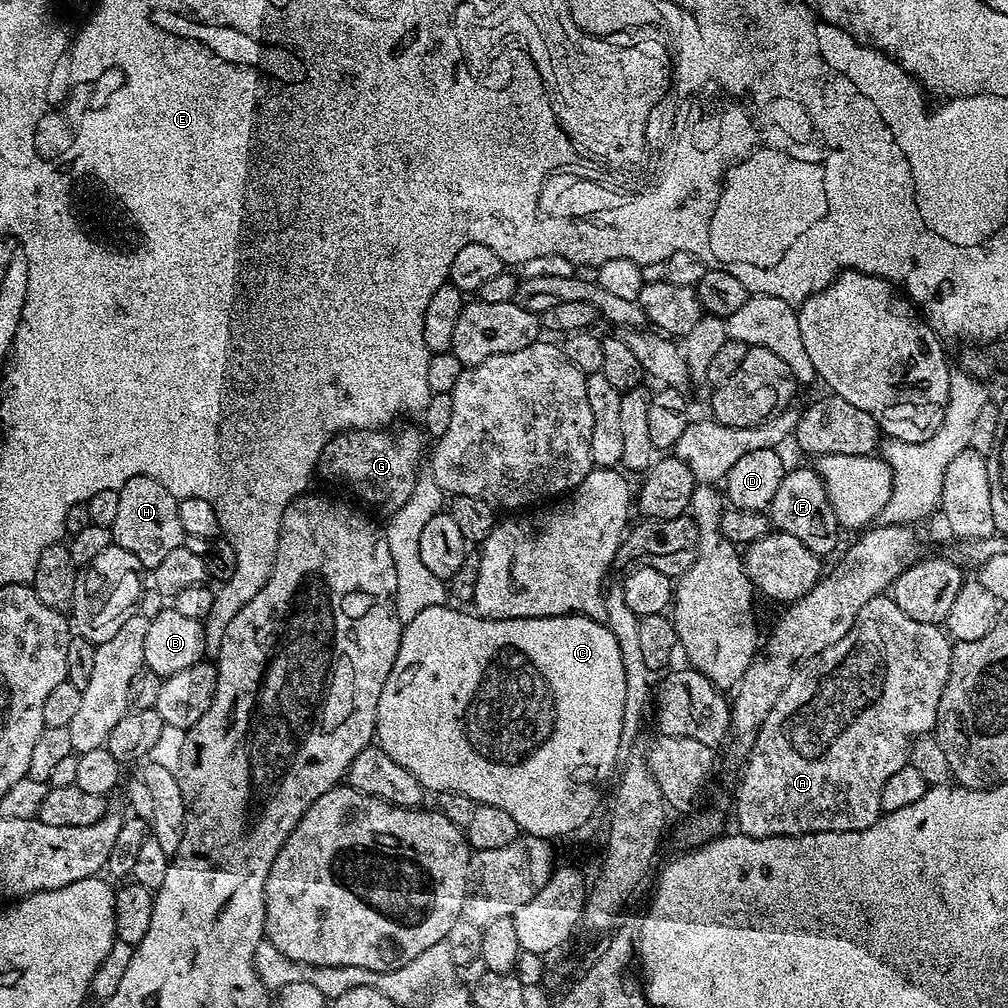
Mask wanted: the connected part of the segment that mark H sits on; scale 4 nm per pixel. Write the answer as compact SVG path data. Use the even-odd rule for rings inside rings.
M129 476L118 491L118 511L111 527L113 545L130 550L130 554L138 558L141 569L154 569L166 554L170 554L170 550L185 543L182 518L178 518L180 501L176 499L175 492L166 490L166 486L153 476Z

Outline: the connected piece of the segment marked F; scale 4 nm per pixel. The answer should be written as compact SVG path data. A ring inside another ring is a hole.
M789 467L766 512L775 531L794 534L794 538L798 538L802 546L809 548L818 557L827 558L840 544L840 523L834 514L834 506L830 506L824 481L813 467Z

